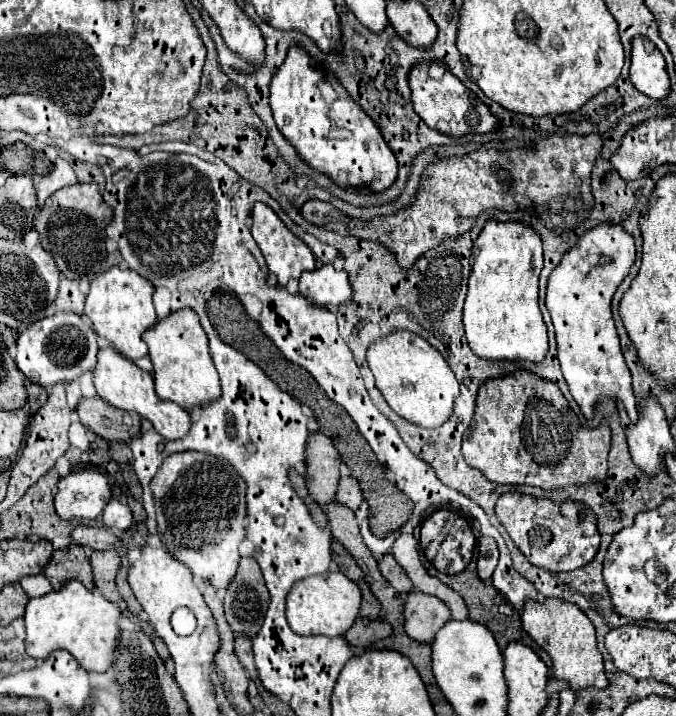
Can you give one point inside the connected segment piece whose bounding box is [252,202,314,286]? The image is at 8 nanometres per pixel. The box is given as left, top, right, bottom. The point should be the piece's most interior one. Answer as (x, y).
(287, 256)

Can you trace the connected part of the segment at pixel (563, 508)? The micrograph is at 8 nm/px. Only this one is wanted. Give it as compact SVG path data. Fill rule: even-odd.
M520 492L502 494L496 502L496 516L508 530L514 544L538 568L550 572L570 572L590 564L600 548L600 534L594 512L576 500L552 502Z

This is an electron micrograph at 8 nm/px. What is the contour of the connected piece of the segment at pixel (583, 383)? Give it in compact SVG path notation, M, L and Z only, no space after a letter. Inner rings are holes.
M600 224L598 228L590 228L584 232L584 236L580 236L578 244L570 248L570 252L562 258L558 268L554 268L548 278L546 306L556 328L558 360L568 388L586 418L594 416L596 400L600 396L608 396L624 404L632 422L638 420L630 370L622 356L620 340L610 312L612 296L624 276L630 272L634 258L634 238L624 228L618 228L618 224ZM600 254L608 254L612 258L612 264L600 266Z

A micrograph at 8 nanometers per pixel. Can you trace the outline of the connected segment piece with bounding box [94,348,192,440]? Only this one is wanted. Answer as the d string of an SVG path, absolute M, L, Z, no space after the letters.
M100 348L97 354L98 364L94 368L94 386L98 390L98 396L120 408L120 410L128 410L128 412L138 412L142 418L150 420L154 430L158 434L162 434L168 440L178 440L184 438L186 432L190 430L190 414L186 410L182 410L178 404L172 402L164 402L156 396L154 392L154 376L150 372L140 370L132 360L124 358L122 354L118 354L112 348Z

